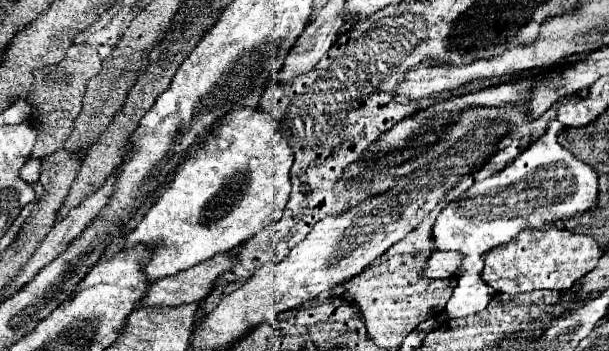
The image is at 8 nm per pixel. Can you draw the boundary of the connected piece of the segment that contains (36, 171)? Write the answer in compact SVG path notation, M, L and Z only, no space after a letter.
M30 159L30 161L24 165L24 169L22 169L24 179L26 179L28 183L36 183L36 181L40 179L42 167L44 167L44 163L42 163L40 159Z

